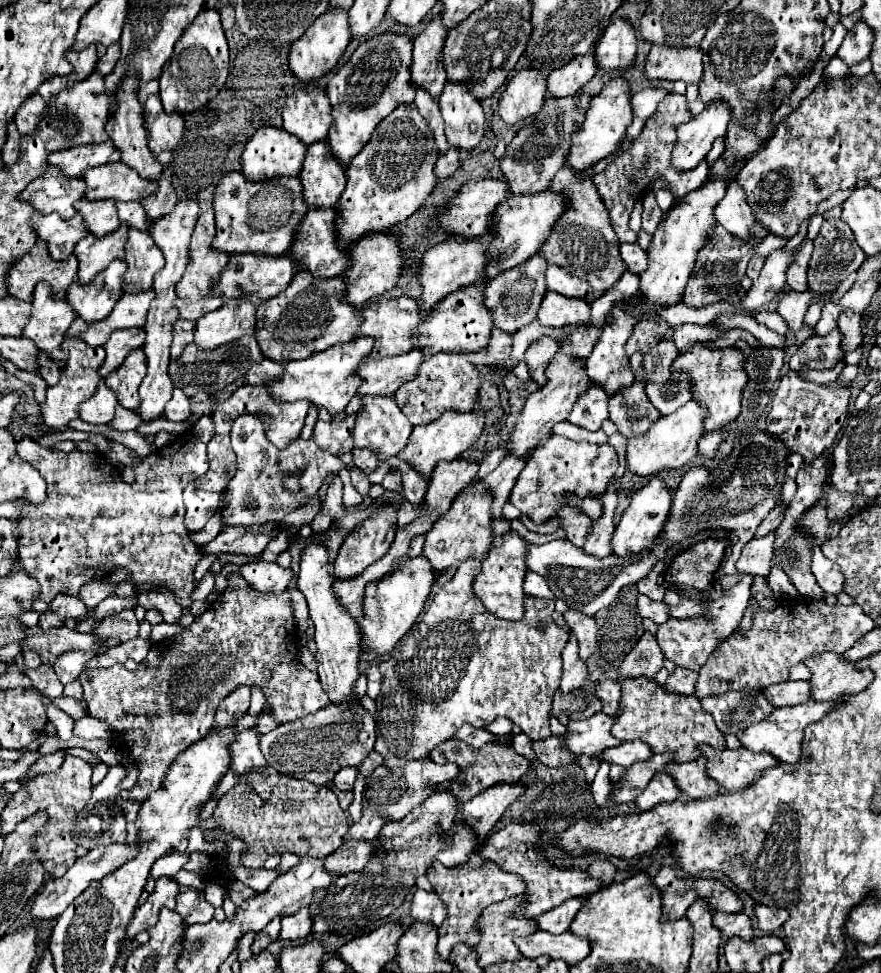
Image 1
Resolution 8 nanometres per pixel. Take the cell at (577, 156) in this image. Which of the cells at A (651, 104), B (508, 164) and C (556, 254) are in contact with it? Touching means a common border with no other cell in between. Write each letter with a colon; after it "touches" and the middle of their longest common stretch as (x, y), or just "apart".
A: touches (632, 116)
B: touches (576, 131)
C: touches (571, 167)

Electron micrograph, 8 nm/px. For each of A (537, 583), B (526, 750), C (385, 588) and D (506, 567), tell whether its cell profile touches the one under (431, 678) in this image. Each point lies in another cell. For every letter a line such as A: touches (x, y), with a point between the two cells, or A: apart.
A: touches (538, 597)
B: touches (528, 736)
C: touches (405, 634)
D: touches (486, 608)

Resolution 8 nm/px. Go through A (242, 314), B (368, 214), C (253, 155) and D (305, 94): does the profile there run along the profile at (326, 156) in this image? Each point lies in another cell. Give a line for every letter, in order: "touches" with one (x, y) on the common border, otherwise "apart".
A: apart
B: touches (344, 187)
C: touches (303, 160)
D: touches (316, 141)

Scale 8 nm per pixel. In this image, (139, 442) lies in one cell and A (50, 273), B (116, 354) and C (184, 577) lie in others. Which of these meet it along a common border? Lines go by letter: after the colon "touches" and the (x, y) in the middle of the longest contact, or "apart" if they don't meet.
A: apart
B: apart
C: touches (142, 458)

